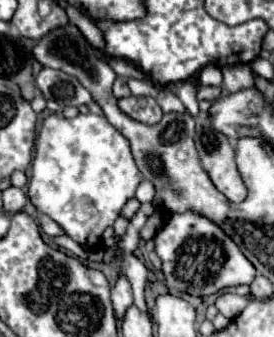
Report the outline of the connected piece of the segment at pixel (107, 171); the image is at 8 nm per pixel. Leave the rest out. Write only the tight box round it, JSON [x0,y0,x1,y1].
[29,114,143,248]

